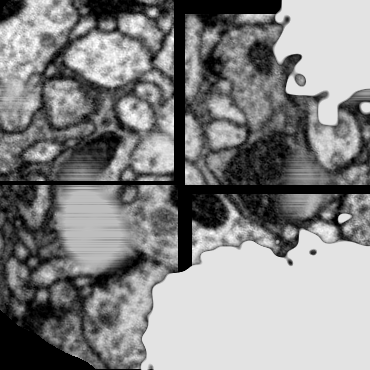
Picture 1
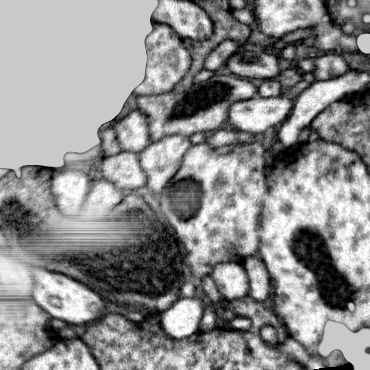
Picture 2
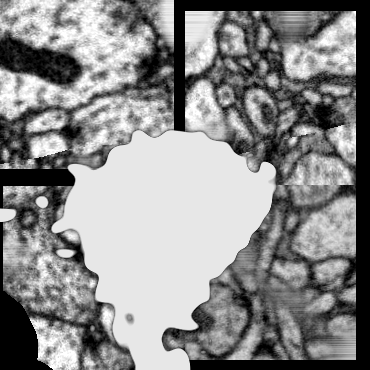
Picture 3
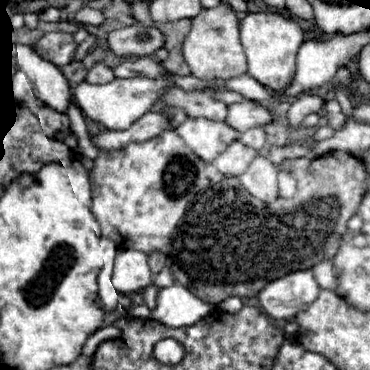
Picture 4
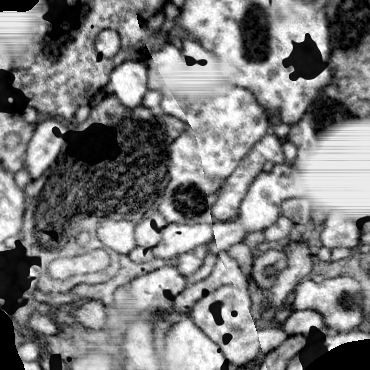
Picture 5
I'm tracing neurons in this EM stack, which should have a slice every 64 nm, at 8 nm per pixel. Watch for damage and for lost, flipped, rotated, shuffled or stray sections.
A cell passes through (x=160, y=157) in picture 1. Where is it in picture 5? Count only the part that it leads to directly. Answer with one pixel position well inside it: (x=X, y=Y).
(x=177, y=239)

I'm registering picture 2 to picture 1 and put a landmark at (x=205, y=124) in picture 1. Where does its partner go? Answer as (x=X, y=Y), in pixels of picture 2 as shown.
(x=102, y=183)

